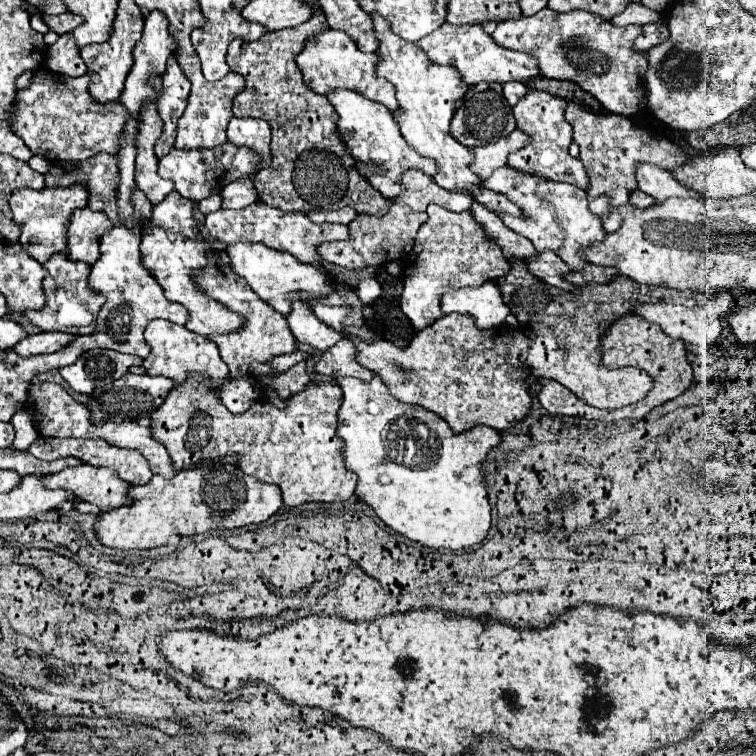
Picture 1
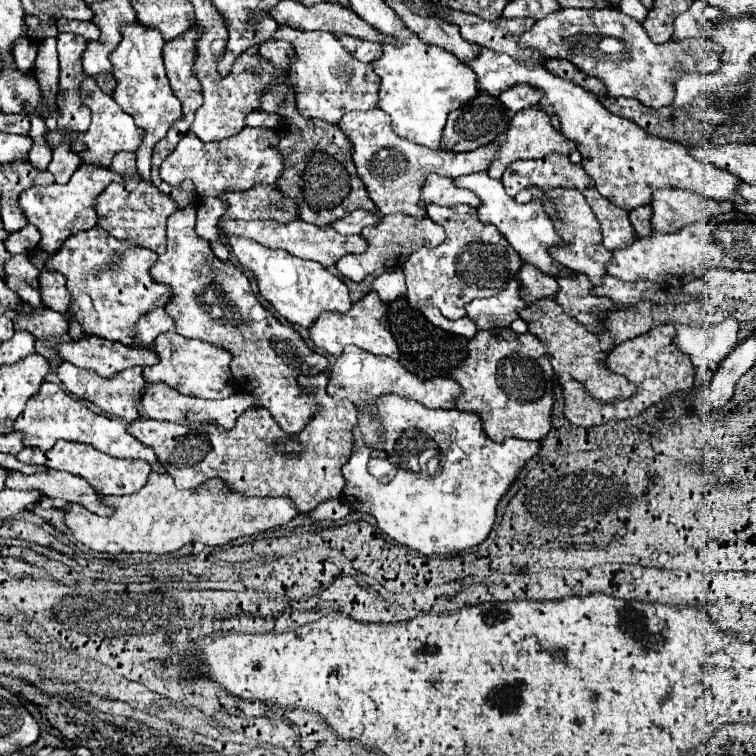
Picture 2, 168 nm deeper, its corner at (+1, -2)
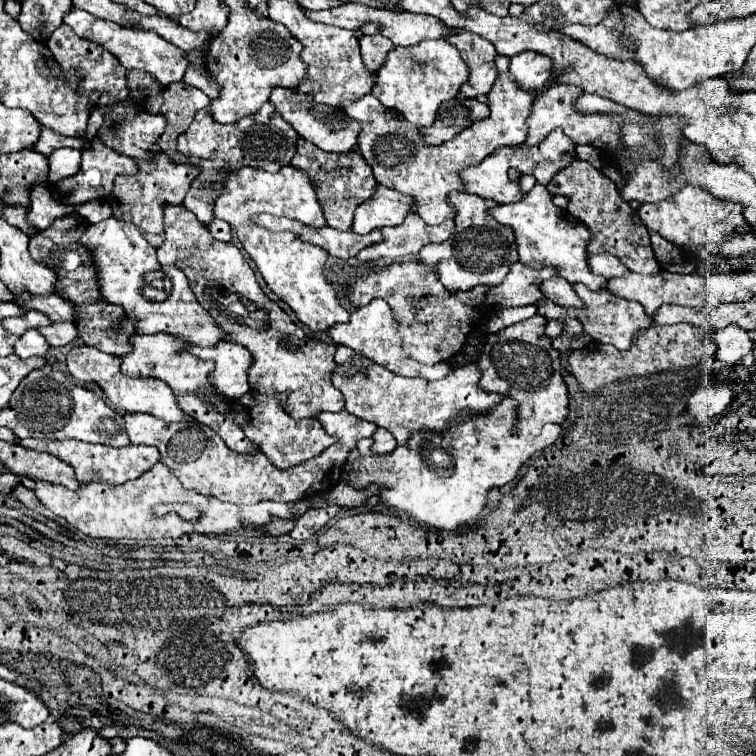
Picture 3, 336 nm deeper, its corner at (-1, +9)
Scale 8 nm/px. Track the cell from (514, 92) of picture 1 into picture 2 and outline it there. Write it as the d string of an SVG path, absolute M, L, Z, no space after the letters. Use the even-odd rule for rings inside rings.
M514 84L514 86L506 88L498 98L512 112L520 112L528 106L538 104L538 92L534 92L534 88L530 88L530 84Z

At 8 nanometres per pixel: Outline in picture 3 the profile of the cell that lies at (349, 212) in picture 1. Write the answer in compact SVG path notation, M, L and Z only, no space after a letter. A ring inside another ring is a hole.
M378 187L370 199L356 207L352 231L364 235L372 229L400 225L400 221L404 221L404 217L408 215L410 205L410 197L404 197L402 193L396 193L392 189Z

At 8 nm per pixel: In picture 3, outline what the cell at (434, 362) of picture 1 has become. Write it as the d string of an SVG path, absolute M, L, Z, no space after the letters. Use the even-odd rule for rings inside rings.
M534 315L486 337L486 345L478 359L482 371L478 387L486 393L498 393L518 401L516 423L512 433L522 439L540 435L546 423L562 423L568 415L568 389L560 375L560 353L552 349L550 337L544 333L546 319Z

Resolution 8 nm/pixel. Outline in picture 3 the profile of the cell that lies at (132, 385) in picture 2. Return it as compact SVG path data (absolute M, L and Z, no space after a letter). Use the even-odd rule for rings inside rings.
M74 345L72 351L68 353L66 365L68 365L68 371L74 379L78 379L82 383L96 383L104 391L104 395L112 401L112 405L116 405L118 409L124 409L126 413L148 413L148 415L154 415L154 417L168 421L168 423L192 419L192 417L184 415L182 409L176 405L174 393L164 381L154 379L154 377L126 377L120 371L118 357L108 355L96 347Z

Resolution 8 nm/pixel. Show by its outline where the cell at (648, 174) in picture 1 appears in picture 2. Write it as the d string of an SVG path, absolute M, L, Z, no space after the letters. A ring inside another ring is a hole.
M662 188L654 192L652 228L656 232L670 234L670 232L682 230L684 226L710 220L722 214L728 214L732 210L734 206L730 202L704 200L694 192Z

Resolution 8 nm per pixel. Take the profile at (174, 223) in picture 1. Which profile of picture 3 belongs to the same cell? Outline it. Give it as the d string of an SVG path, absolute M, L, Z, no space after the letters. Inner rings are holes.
M166 205L164 207L164 227L166 227L166 241L158 249L158 261L160 265L174 265L182 269L182 273L188 277L190 289L196 295L198 303L210 313L214 323L222 329L224 341L234 341L244 345L252 353L252 365L248 369L248 381L250 389L256 393L274 393L282 409L292 417L314 417L320 411L340 411L344 407L344 399L340 397L340 391L334 389L330 377L336 369L334 353L336 345L326 345L320 339L308 337L274 301L270 301L260 285L256 283L254 271L240 253L238 247L232 243L216 241L210 231L182 205Z

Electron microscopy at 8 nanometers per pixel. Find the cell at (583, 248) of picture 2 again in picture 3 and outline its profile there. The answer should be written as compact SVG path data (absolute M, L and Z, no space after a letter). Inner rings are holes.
M586 251L586 255L588 255L588 267L590 267L590 271L596 273L596 275L602 275L606 279L610 279L610 277L622 277L628 271L626 265L618 257L608 255L604 251L602 253L590 253L590 251Z

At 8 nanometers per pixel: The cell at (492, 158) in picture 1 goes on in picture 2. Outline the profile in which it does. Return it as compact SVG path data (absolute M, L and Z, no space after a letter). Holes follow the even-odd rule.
M530 106L522 112L518 112L512 120L510 120L510 128L508 132L504 134L504 140L498 148L498 154L496 154L496 160L490 164L488 168L488 176L490 178L496 178L500 180L504 170L508 168L508 164L516 162L516 160L536 160L536 158L544 158L544 156L550 156L550 154L566 154L570 156L570 152L576 150L578 144L574 144L574 140L562 136L552 124L550 124L550 114L548 112L542 112L540 108L536 106Z

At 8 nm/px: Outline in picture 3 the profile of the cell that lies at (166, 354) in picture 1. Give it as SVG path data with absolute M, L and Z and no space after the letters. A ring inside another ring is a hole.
M222 341L212 347L188 345L186 351L198 359L214 361L214 371L208 375L208 383L214 391L228 399L240 399L248 393L248 367L252 363L248 349L240 343Z

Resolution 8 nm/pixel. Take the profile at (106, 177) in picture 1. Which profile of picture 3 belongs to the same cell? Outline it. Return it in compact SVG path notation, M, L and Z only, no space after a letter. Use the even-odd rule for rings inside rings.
M148 153L148 159L136 159L138 173L136 175L120 175L114 179L114 189L106 199L112 207L112 215L122 221L134 221L138 229L142 229L144 237L152 247L160 247L164 243L164 205L180 205L188 185L196 177L200 169L194 165L176 165L164 153Z

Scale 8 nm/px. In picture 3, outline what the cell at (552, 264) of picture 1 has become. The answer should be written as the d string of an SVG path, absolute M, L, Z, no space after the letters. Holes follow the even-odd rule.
M576 283L574 291L582 299L584 305L582 307L574 307L570 311L572 311L574 317L578 317L584 323L586 333L592 335L598 343L608 343L608 345L614 345L616 349L628 349L632 339L634 339L634 333L638 329L646 329L646 327L652 325L650 317L644 313L644 307L638 301L628 301L628 299L616 297L616 295L612 295L606 289L590 291L582 283Z

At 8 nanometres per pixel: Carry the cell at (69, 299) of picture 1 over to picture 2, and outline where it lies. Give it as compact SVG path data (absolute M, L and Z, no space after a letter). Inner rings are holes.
M94 226L92 230L70 236L46 262L46 268L62 272L68 278L68 290L72 294L70 314L78 318L86 334L134 346L130 340L134 340L134 324L140 316L146 316L154 308L164 308L166 300L170 300L170 288L150 276L156 258L152 250L130 244L130 240L116 240L100 226Z

